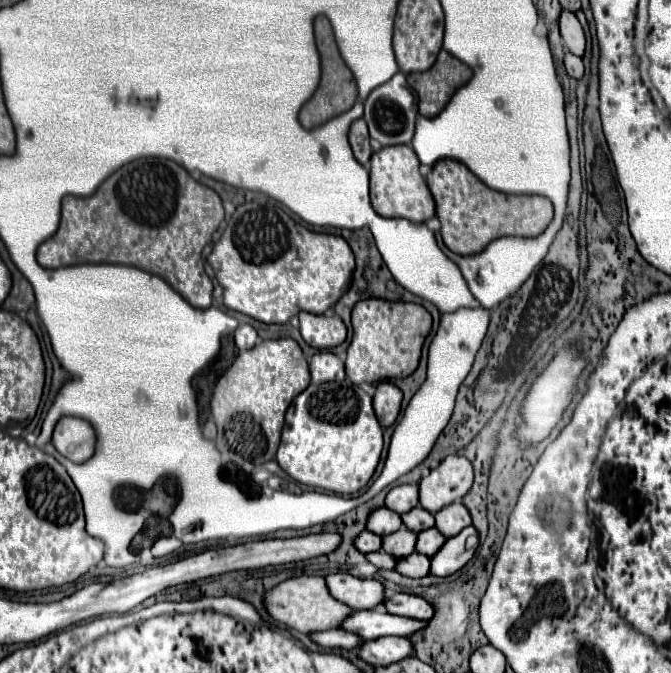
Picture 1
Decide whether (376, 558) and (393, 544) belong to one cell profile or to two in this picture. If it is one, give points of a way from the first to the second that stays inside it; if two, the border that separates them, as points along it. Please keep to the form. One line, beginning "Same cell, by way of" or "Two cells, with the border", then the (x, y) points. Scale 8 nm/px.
Two cells, with the border (380, 550), (383, 553), (388, 553), (390, 556), (392, 556), (392, 558), (398, 560)

